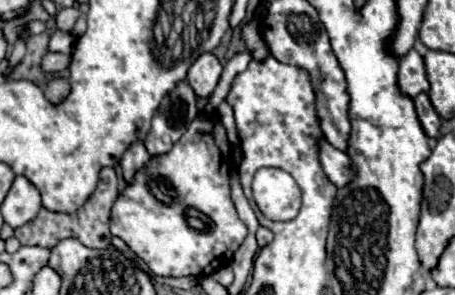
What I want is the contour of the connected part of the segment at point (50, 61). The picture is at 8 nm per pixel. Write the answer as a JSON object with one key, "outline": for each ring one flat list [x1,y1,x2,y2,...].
{"outline":[[47,52,45,58,43,58,43,64,41,68,45,72,61,72,69,66,71,62,71,54,59,54,59,52]]}

